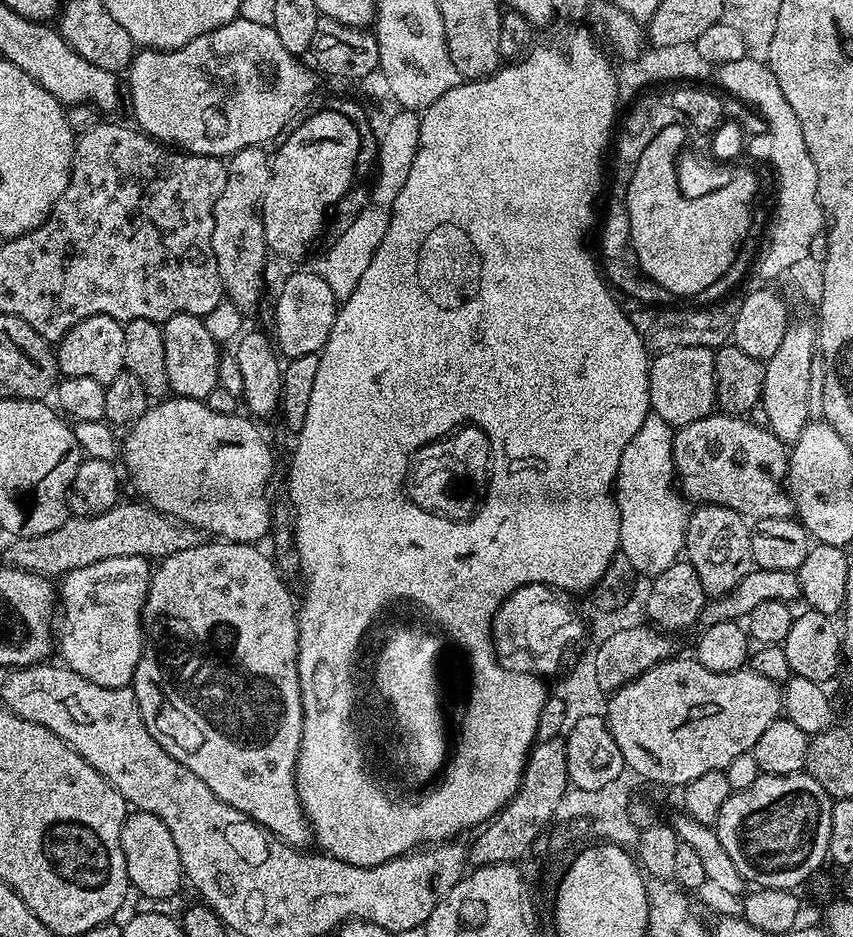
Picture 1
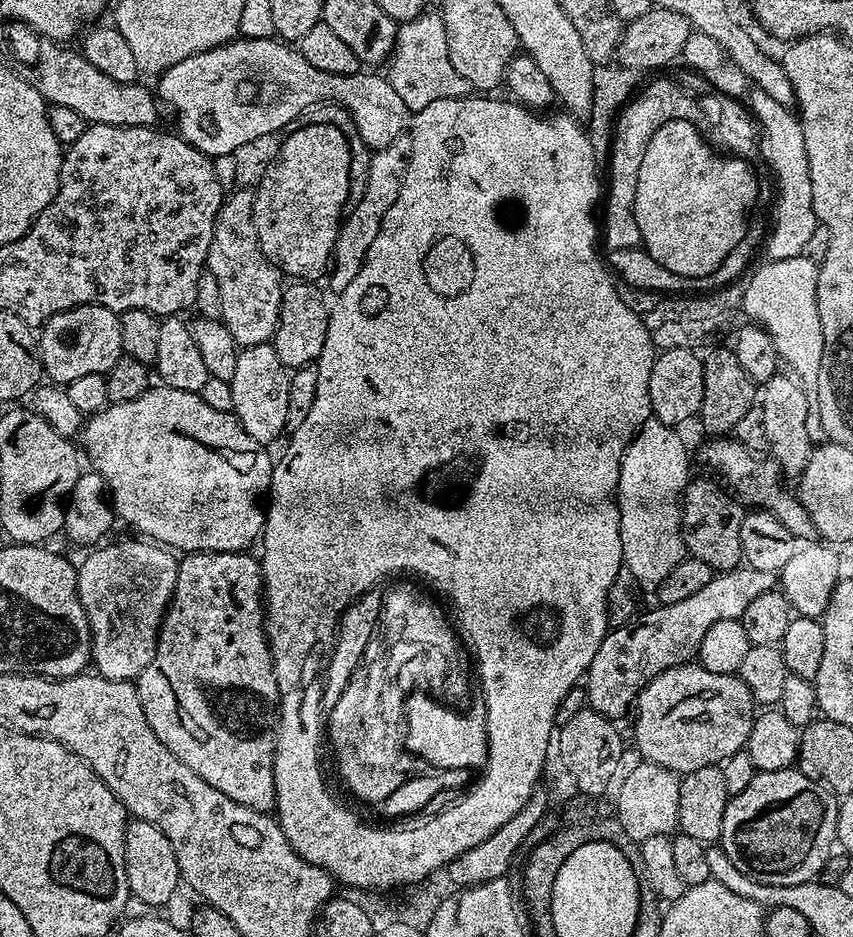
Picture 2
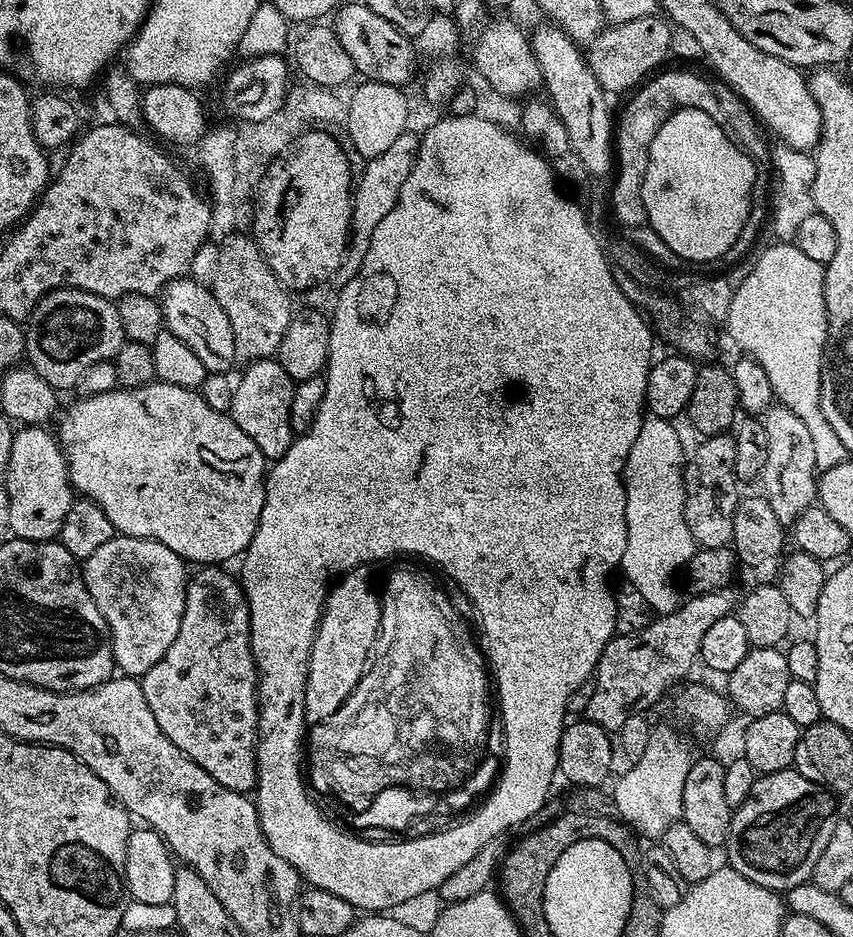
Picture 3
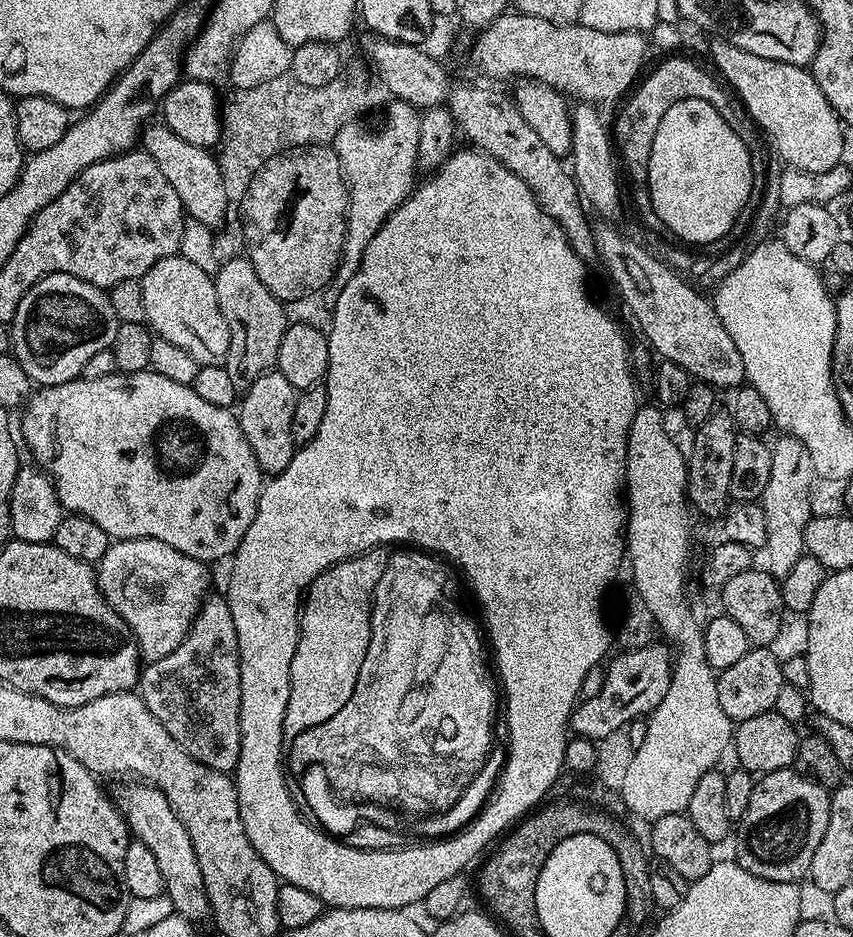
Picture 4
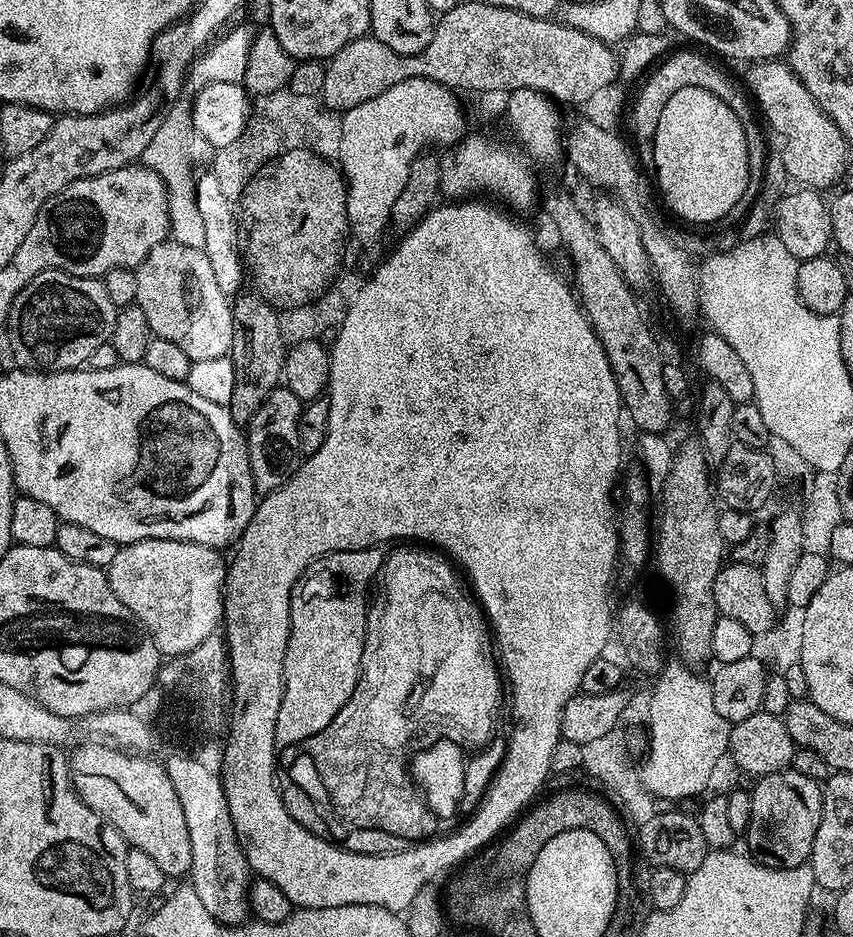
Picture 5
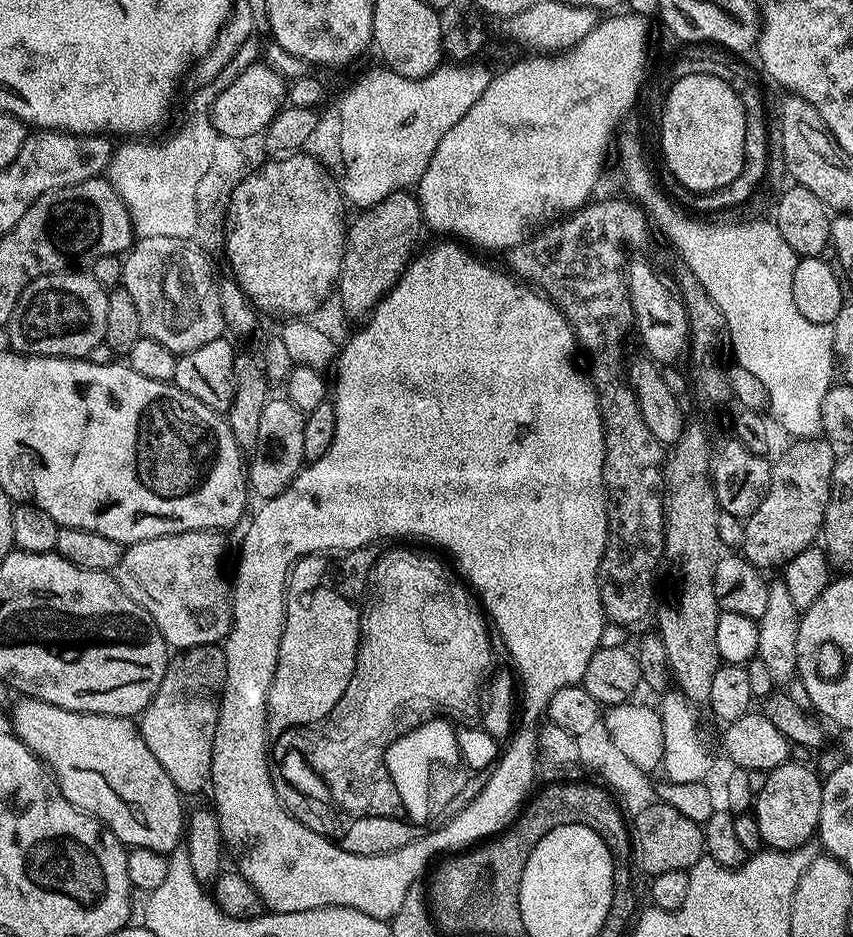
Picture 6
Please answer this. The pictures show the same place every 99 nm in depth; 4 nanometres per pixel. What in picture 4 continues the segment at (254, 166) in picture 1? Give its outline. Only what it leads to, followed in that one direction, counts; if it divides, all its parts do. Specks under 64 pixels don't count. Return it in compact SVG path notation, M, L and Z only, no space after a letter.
M247 257L225 259L214 274L215 294L219 309L227 319L230 329L230 350L223 365L238 394L245 392L263 373L271 371L278 356L282 335L288 325L285 305L270 294L258 278Z

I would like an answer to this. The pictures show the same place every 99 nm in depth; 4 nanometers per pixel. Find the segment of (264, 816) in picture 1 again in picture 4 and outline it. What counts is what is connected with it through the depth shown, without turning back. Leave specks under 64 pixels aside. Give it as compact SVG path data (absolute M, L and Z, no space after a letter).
M209 595L204 603L200 606L200 612L194 618L192 629L186 634L184 641L174 649L170 654L166 654L166 658L161 660L153 660L141 671L138 681L138 695L146 702L146 706L150 710L150 714L154 714L154 718L158 718L158 722L162 722L162 726L166 726L166 730L170 734L170 738L174 738L174 742L178 746L182 746L186 750L186 754L190 754L199 764L205 764L208 768L213 768L219 772L231 773L238 762L238 750L240 749L240 707L242 706L242 682L240 681L240 659L238 658L238 634L234 630L234 614L230 612L230 606L227 599L223 595Z

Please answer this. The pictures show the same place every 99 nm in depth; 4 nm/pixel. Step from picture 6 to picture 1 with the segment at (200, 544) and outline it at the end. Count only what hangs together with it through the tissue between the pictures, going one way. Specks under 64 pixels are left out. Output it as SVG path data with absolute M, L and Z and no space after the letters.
M145 557L106 558L94 566L82 566L67 573L58 584L58 604L64 607L64 617L58 620L58 656L67 668L82 674L90 682L107 688L126 688L144 652L144 627L140 625L140 611L152 581L153 565Z

